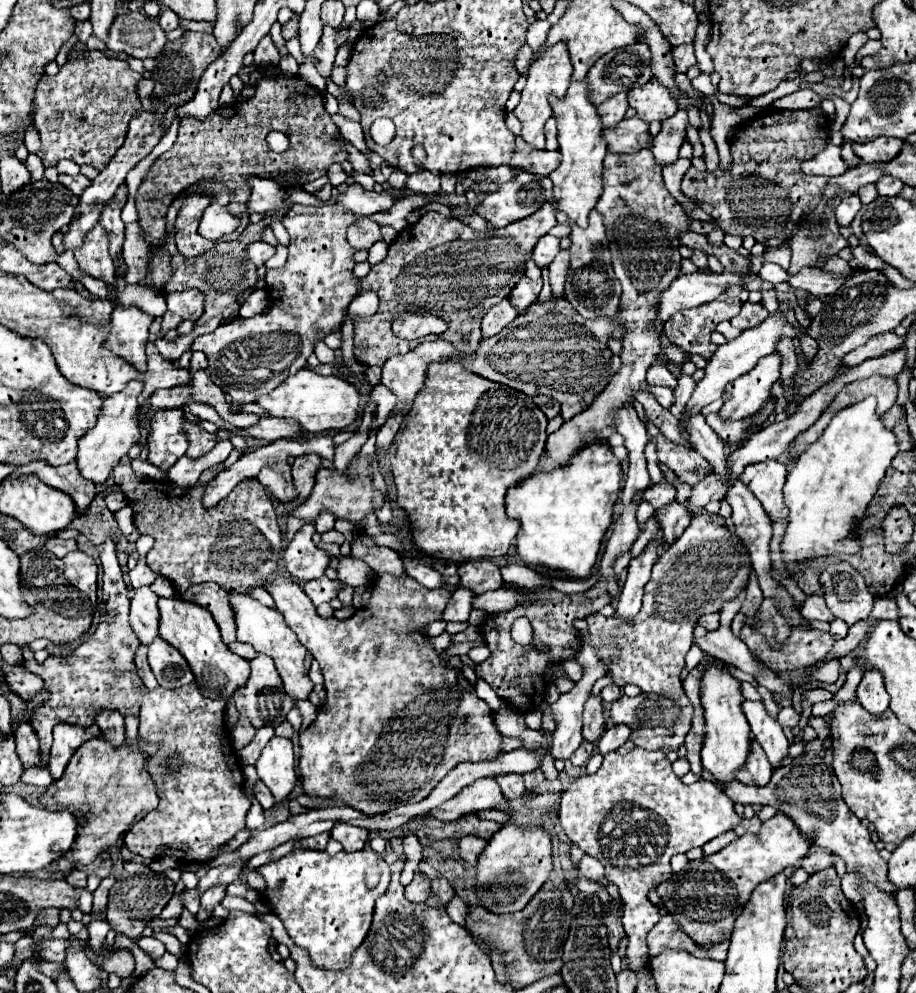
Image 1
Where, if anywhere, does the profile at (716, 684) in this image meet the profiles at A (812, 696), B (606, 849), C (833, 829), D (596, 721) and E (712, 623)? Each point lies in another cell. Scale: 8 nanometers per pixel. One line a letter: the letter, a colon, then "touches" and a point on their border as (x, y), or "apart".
A: apart
B: touches (717, 784)
C: touches (729, 783)
D: apart
E: apart

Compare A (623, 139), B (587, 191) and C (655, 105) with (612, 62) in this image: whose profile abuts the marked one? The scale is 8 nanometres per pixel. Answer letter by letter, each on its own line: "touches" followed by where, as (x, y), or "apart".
A: apart
B: touches (590, 93)
C: touches (639, 86)

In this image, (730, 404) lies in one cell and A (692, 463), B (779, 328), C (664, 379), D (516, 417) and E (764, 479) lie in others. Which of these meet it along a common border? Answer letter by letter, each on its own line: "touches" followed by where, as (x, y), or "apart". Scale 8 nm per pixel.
A: apart
B: touches (747, 372)
C: apart
D: apart
E: apart

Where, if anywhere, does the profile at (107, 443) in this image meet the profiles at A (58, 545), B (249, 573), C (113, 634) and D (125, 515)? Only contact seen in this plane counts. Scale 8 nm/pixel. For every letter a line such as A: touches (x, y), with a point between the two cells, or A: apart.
A: apart
B: touches (118, 463)
C: apart
D: apart

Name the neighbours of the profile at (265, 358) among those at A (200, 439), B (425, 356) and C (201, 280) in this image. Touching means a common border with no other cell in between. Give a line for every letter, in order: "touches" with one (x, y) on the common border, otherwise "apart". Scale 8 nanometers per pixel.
A: apart
B: apart
C: touches (213, 330)

